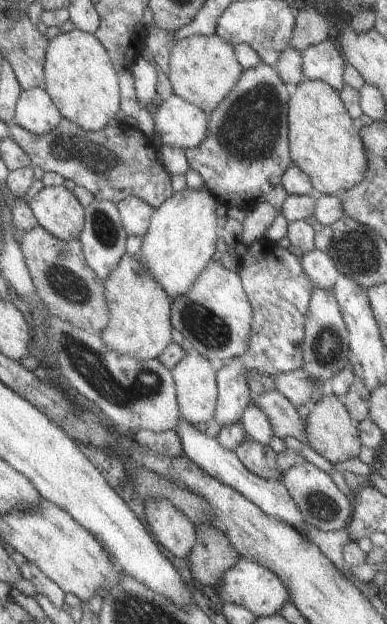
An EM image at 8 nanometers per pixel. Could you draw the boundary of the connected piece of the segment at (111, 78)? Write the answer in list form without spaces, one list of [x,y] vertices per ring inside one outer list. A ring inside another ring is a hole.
[[[73,29],[54,36],[48,41],[43,64],[43,89],[63,118],[86,131],[99,130],[113,121],[121,102],[117,76],[106,50],[92,34]]]

